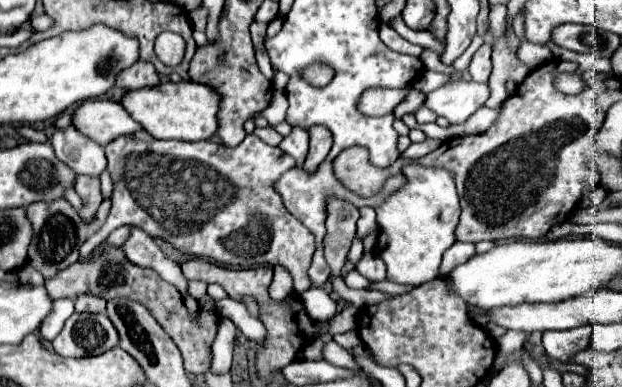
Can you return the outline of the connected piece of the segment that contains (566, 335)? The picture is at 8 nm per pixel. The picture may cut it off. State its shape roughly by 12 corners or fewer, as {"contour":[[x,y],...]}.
{"contour":[[591,326],[543,332],[545,352],[561,362],[589,348]]}

